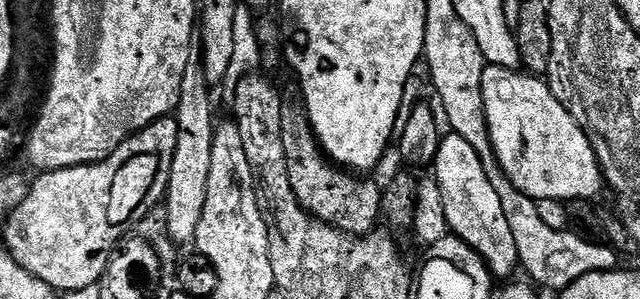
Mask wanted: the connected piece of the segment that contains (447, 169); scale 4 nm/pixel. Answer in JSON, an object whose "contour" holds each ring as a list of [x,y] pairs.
{"contour":[[[448,132],[442,138],[433,164],[433,179],[441,187],[441,196],[445,199],[445,219],[447,228],[454,236],[460,237],[470,249],[477,251],[487,264],[492,278],[507,277],[514,269],[520,268],[517,255],[517,243],[513,243],[513,231],[509,231],[509,222],[505,220],[505,211],[501,211],[501,198],[493,191],[489,175],[481,163],[481,155],[473,151],[473,146],[461,135]]]}

